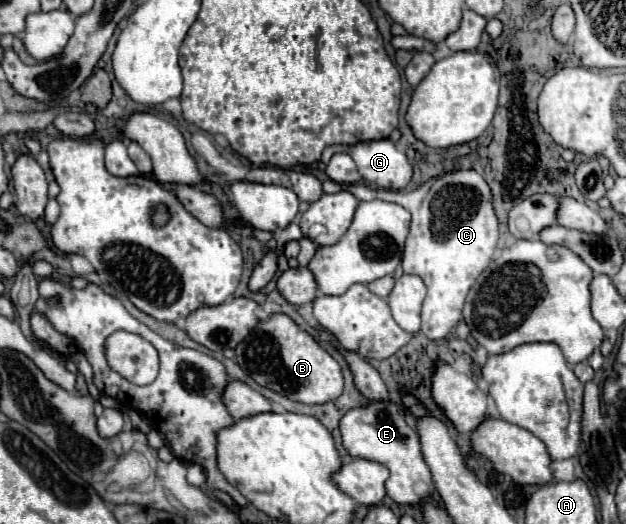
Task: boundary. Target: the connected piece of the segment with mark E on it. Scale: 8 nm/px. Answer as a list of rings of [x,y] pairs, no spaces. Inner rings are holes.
[[[371,402],[365,408],[349,410],[341,418],[341,434],[343,446],[355,458],[361,456],[365,460],[375,460],[389,468],[391,476],[387,480],[387,496],[403,506],[417,506],[433,496],[435,486],[431,482],[431,474],[421,456],[419,436],[415,428],[411,428],[405,420],[405,410],[393,402]]]

